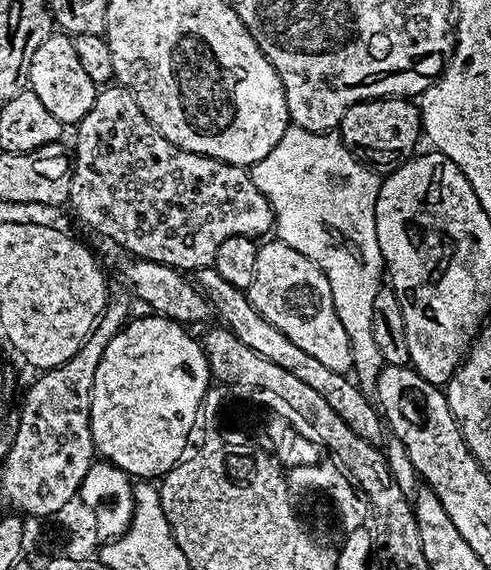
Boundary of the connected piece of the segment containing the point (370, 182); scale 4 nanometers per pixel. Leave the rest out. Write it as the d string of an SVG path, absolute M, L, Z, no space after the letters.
M295 126L288 127L278 146L274 146L274 150L266 154L266 158L262 158L250 168L254 186L258 186L258 190L272 204L275 235L306 258L313 260L326 274L338 322L342 322L343 328L346 329L346 338L350 338L351 371L354 373L354 380L369 398L376 395L380 369L385 365L378 350L378 342L374 342L372 325L374 294L378 294L382 286L380 272L382 276L384 256L380 253L376 233L376 199L380 193L381 181L378 176L376 180L371 170L373 171L363 159L358 158L357 153L344 145L339 135L311 132Z

